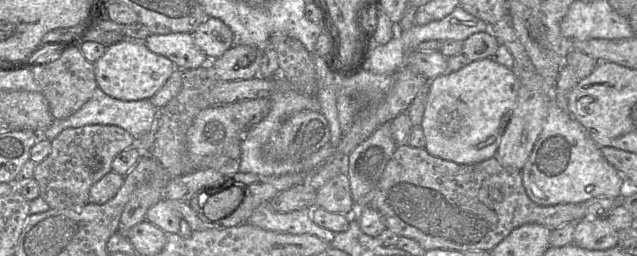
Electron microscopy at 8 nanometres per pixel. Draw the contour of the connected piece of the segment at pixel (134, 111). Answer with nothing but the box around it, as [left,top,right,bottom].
[41,86,157,141]

